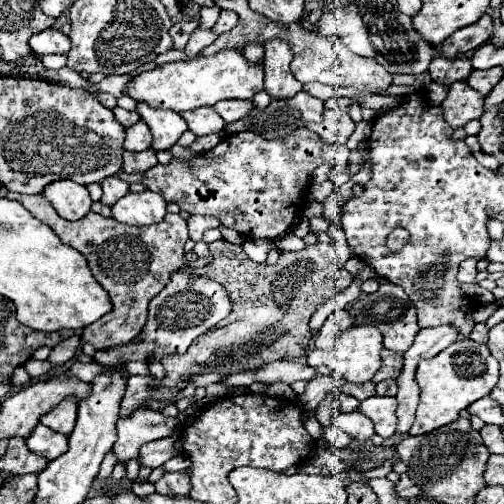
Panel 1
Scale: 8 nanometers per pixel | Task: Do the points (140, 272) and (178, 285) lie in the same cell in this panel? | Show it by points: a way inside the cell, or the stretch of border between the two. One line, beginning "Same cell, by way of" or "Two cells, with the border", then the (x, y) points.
Two cells, with the border (112, 347), (136, 339), (146, 324), (149, 302), (169, 283), (171, 274), (181, 269)

